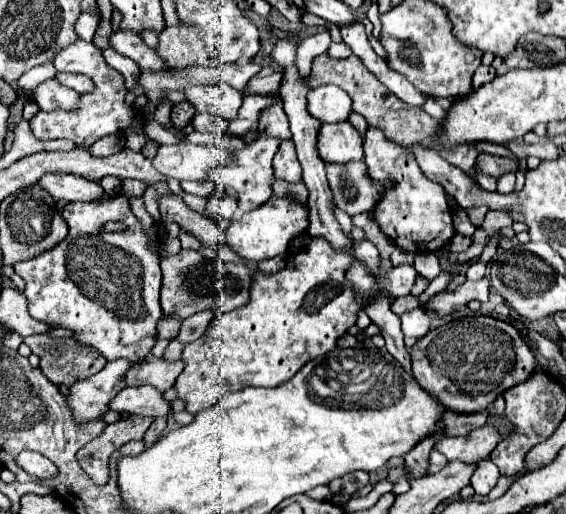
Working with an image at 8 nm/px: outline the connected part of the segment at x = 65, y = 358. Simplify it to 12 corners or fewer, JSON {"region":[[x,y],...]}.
{"region":[[49,334],[23,342],[39,356],[53,384],[71,386],[105,366],[105,358],[77,342]]}

